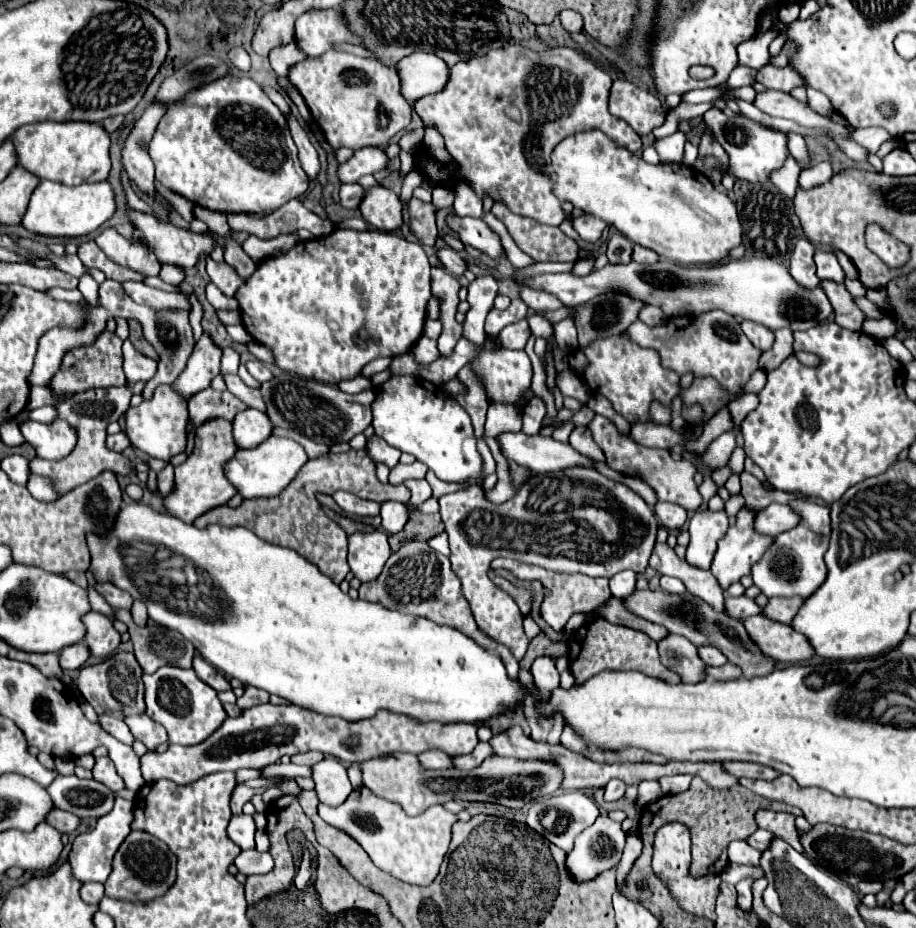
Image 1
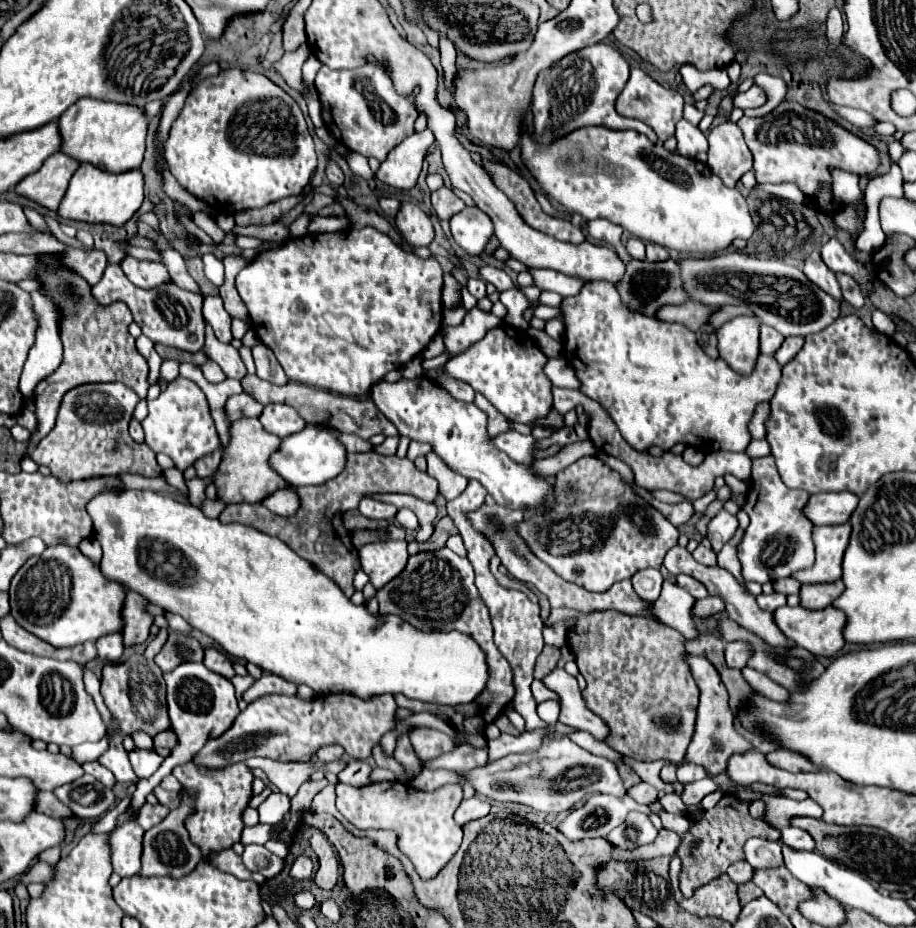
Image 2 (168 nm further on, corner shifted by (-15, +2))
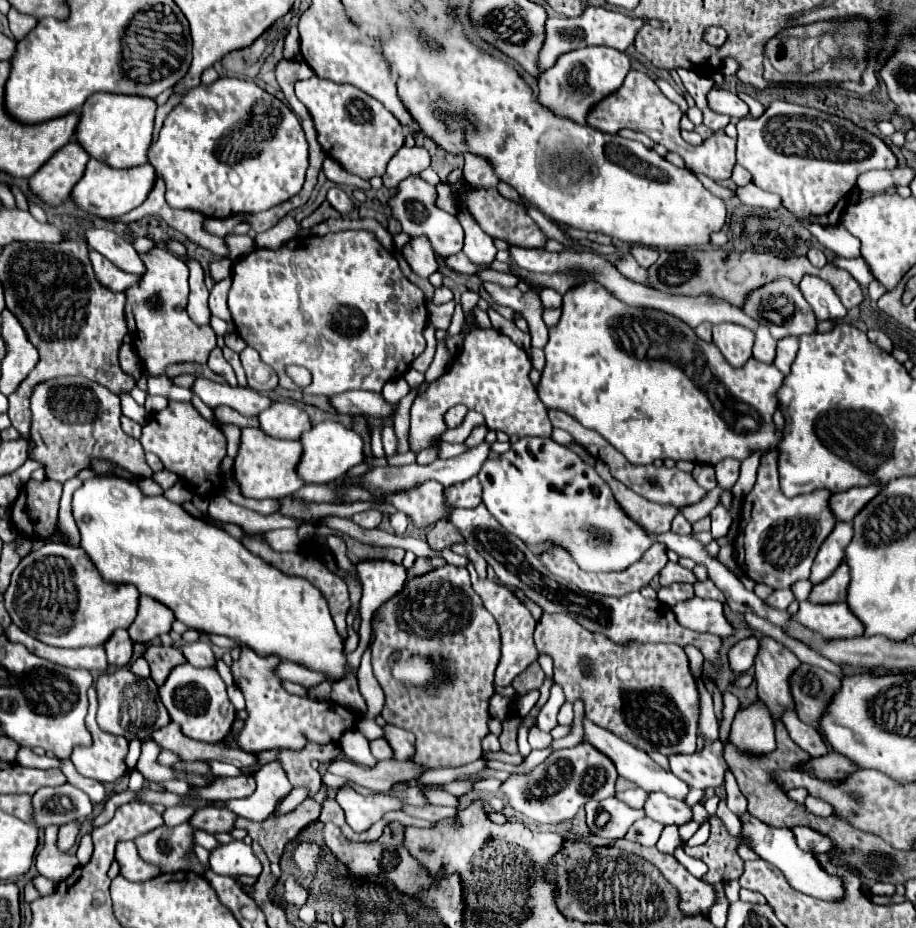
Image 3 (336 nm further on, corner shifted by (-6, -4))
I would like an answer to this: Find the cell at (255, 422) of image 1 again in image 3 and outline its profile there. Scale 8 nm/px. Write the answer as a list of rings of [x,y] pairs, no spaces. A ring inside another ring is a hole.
[[[274,398],[270,408],[258,414],[260,428],[274,436],[284,440],[300,440],[302,432],[310,430],[310,416],[294,402],[286,398]]]

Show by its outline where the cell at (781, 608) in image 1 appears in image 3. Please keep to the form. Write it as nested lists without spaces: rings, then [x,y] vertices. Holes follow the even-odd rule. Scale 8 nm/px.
[[[842,562],[828,580],[824,580],[812,588],[808,600],[812,600],[814,604],[844,602],[848,584],[850,584],[850,568],[846,562]]]

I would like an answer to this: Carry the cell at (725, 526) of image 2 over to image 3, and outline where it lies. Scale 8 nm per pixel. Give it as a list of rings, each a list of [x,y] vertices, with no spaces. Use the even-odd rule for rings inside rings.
[[[722,502],[716,504],[716,508],[712,510],[710,518],[712,518],[712,536],[714,536],[714,538],[726,536],[726,534],[728,534],[728,528],[730,528],[730,524],[732,524],[732,516],[730,516],[730,512],[722,506]]]

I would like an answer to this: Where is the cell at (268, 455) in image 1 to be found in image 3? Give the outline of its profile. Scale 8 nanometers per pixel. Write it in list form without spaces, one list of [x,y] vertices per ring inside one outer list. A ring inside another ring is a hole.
[[[324,420],[312,430],[304,432],[300,442],[304,444],[304,454],[298,464],[298,474],[302,480],[310,484],[326,484],[330,480],[342,478],[350,468],[364,462],[364,440],[360,434],[356,434],[352,428],[346,428],[344,424],[336,420]]]

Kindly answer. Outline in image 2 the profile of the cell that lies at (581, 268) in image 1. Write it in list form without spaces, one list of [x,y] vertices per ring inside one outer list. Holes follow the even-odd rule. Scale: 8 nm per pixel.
[[[531,268],[531,274],[539,290],[551,290],[561,296],[573,296],[585,284],[585,280],[579,276],[561,274],[557,270],[547,270],[547,268]]]

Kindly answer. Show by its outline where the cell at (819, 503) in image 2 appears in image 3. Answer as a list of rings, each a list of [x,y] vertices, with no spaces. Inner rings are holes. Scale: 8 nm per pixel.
[[[870,484],[864,488],[850,488],[846,492],[832,494],[830,508],[840,522],[852,522],[854,516],[882,490],[880,484]]]

